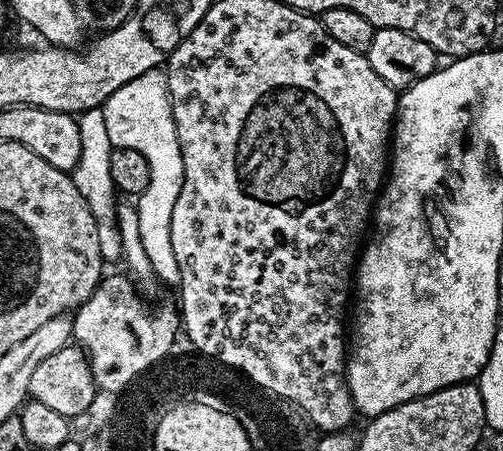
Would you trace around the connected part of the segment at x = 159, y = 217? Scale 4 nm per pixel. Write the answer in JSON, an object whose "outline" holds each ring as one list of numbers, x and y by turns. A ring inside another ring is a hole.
{"outline":[[158,68,129,80,124,86,117,88,113,96,107,98,101,107,101,113,103,113,103,130,107,133,112,147,134,148,149,160,149,188,145,188,145,192,137,198,141,243,149,256,154,275,158,275,165,282,178,283,179,269,177,260,173,256,173,240,169,240,169,220,173,220,173,204,177,204,177,196,181,192,183,183,183,147,177,140,177,128,171,111,171,97,167,87,166,73]]}

